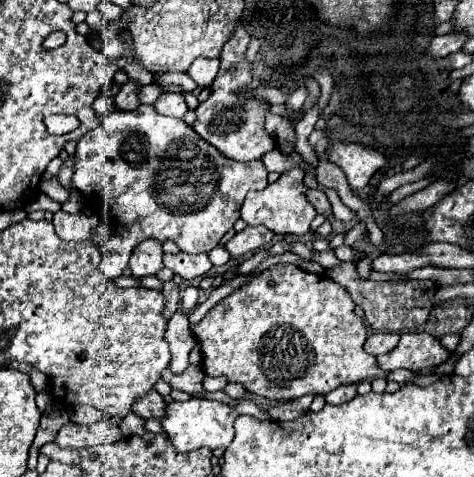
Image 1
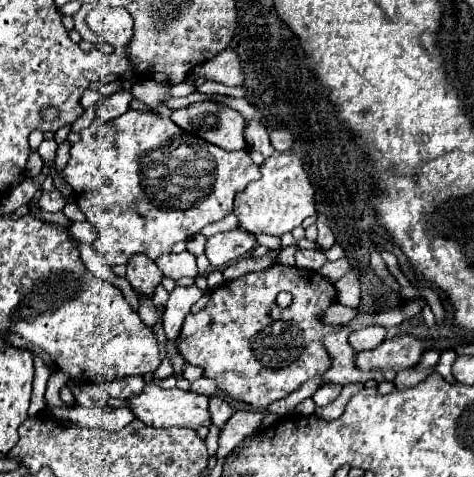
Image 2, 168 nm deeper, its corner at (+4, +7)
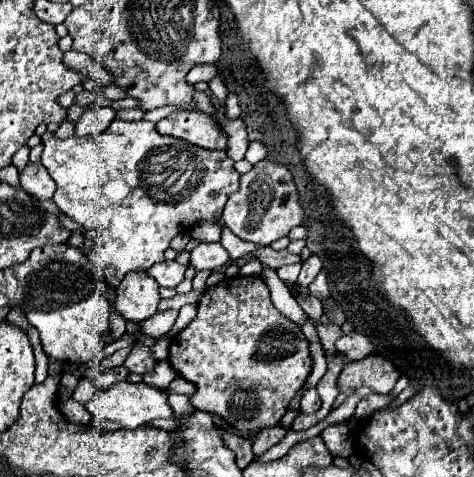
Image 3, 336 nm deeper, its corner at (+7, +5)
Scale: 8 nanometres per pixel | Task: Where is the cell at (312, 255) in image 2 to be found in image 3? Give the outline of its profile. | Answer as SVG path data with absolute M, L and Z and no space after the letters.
M260 247L258 251L252 253L262 267L270 267L270 269L280 269L282 265L290 265L290 263L300 263L298 255L292 255L290 251L274 251L272 247Z

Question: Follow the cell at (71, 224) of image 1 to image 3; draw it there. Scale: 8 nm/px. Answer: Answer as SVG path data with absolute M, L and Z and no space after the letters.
M28 161L28 165L20 171L20 185L38 199L52 199L56 191L56 183L48 175L46 167L34 161Z

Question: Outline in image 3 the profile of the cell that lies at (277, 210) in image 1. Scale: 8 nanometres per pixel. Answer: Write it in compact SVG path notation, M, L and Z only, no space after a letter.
M260 161L248 173L240 177L240 189L230 195L222 211L224 225L240 239L256 245L270 245L272 241L286 237L288 231L302 221L302 205L292 173L278 163Z

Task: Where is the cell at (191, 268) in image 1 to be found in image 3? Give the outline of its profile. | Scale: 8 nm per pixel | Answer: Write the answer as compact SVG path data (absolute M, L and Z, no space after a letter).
M162 261L162 263L156 263L154 267L150 267L146 273L152 279L156 279L156 283L160 287L176 289L178 283L184 279L184 271L186 271L186 265L180 265L178 261Z

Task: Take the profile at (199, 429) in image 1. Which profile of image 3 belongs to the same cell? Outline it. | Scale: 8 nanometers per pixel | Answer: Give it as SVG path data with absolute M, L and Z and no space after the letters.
M120 381L120 383L114 383L112 387L104 389L104 391L98 391L92 401L84 403L84 407L92 413L94 419L108 419L108 421L118 421L122 423L124 427L128 429L134 429L134 427L140 427L140 425L146 425L148 421L152 419L170 419L174 413L172 413L172 407L168 403L168 395L156 387L150 387L146 383L128 383L128 381Z

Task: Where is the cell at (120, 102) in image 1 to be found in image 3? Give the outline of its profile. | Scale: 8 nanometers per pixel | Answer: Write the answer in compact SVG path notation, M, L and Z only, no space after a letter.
M88 107L76 123L76 135L98 135L102 133L116 117L116 111L110 107Z

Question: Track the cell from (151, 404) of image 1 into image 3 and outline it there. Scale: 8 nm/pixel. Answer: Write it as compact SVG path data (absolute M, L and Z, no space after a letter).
M112 367L112 369L104 371L104 373L96 379L94 385L96 385L96 389L106 389L106 387L118 383L118 381L124 381L126 375L128 375L128 369L126 369L126 367Z

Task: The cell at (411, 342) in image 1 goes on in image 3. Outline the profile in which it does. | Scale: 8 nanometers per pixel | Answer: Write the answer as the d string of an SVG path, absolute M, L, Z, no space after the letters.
M368 355L360 361L350 361L344 365L342 373L338 375L338 389L360 389L370 387L374 393L386 395L396 385L400 373L394 369L394 365L388 359Z

